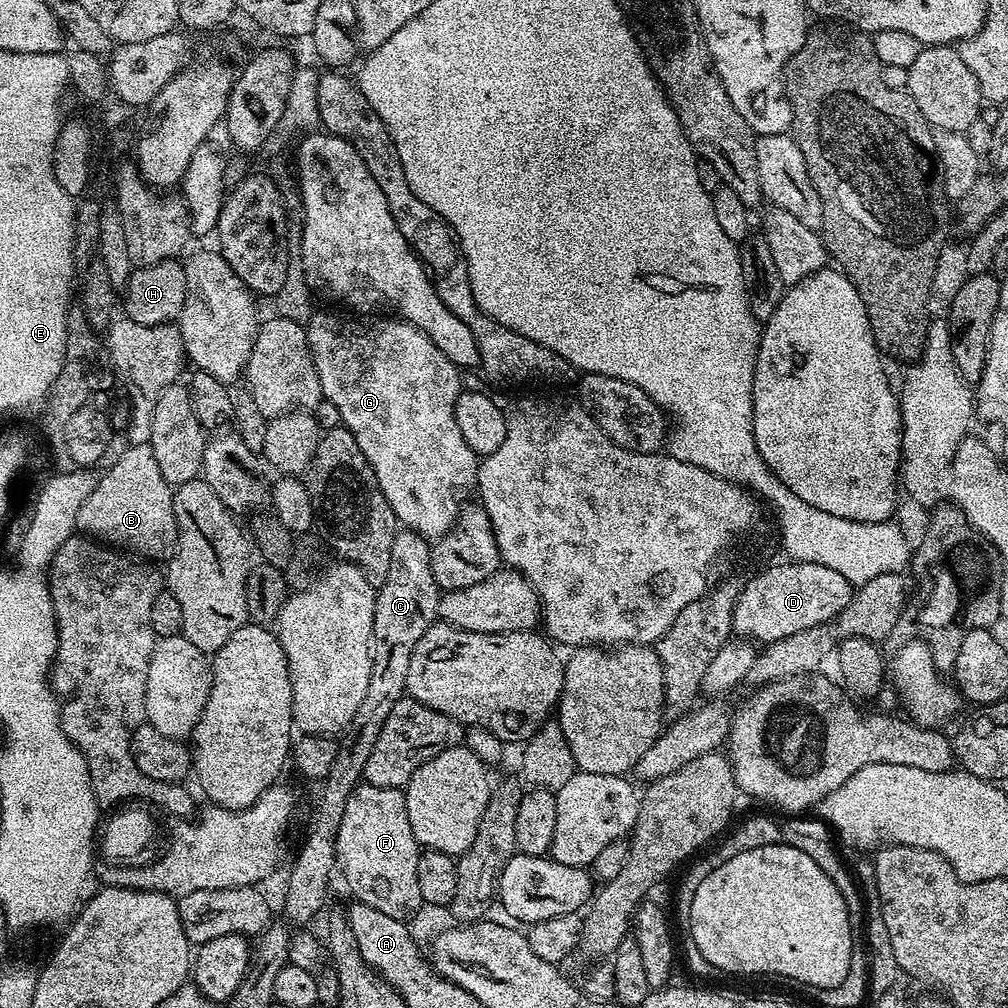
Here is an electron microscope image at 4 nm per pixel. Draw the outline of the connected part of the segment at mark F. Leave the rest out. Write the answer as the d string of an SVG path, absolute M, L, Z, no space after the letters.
M366 783L353 788L338 826L336 859L339 871L344 871L344 880L359 903L374 906L374 910L382 910L382 914L390 914L390 918L407 921L408 916L422 908L418 894L418 858L421 851L420 844L410 830L410 814L406 814L406 798L401 789Z

